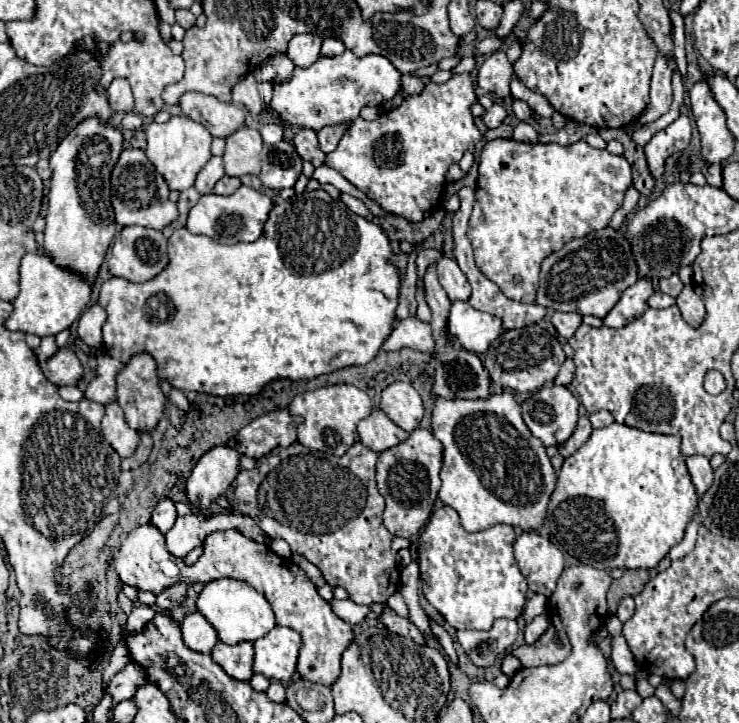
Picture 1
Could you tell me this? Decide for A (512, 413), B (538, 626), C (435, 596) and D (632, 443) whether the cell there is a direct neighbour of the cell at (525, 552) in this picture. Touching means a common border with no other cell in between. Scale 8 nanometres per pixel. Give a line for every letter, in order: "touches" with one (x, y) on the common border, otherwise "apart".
A: touches (527, 530)
B: apart
C: touches (517, 564)
D: touches (556, 544)

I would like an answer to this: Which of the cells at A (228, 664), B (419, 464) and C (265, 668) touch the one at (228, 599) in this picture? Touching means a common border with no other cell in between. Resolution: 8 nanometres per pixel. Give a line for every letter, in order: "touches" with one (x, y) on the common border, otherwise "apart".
A: touches (236, 643)
B: apart
C: touches (265, 634)

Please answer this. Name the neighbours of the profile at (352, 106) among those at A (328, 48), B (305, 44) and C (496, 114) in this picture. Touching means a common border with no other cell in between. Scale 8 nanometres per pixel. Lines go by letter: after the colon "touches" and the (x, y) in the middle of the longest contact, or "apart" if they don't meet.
A: touches (334, 55)
B: touches (310, 65)
C: apart

